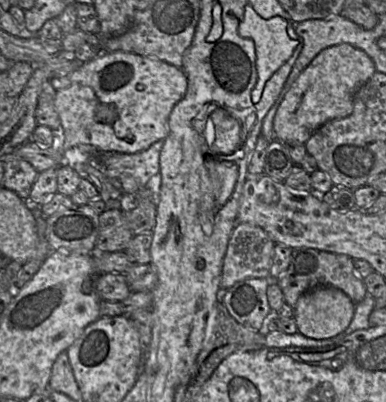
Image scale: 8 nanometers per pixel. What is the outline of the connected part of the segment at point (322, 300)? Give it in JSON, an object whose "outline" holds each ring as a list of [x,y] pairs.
{"outline":[[[317,287],[302,294],[293,308],[298,332],[307,338],[333,338],[347,329],[354,303],[340,289]]]}

